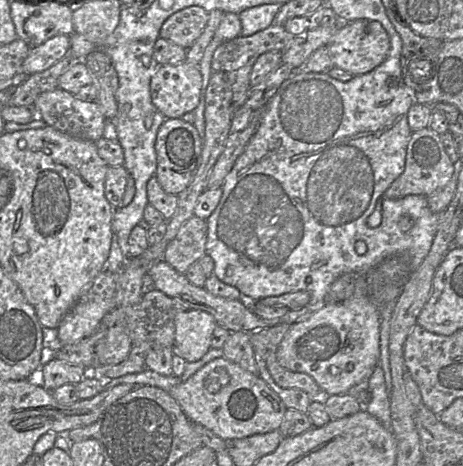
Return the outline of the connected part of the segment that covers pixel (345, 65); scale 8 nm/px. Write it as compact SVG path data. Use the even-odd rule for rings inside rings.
M362 19L345 23L326 48L333 67L356 76L371 72L386 60L390 50L390 38L378 21Z

